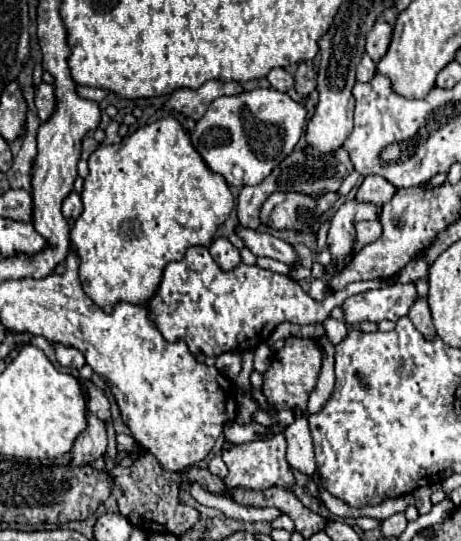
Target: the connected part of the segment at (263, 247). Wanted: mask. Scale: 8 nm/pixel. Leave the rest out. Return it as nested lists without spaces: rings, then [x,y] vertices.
[[[238,225],[236,229],[236,235],[244,241],[244,245],[256,255],[256,257],[272,257],[272,259],[278,259],[286,265],[298,265],[296,261],[296,253],[292,249],[292,245],[268,235],[268,233],[260,233],[260,231],[250,231],[242,225]]]

